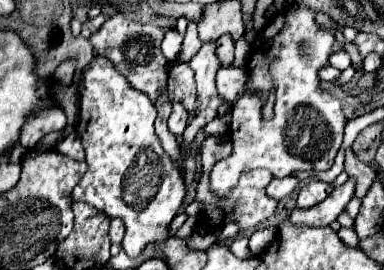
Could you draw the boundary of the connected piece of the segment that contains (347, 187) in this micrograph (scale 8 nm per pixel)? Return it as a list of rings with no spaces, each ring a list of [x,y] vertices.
[[[348,177],[348,181],[332,191],[320,205],[314,205],[310,209],[294,209],[290,215],[290,221],[294,225],[306,225],[306,227],[324,227],[336,221],[336,217],[342,213],[342,209],[348,205],[348,201],[354,197],[356,191],[356,179]]]

